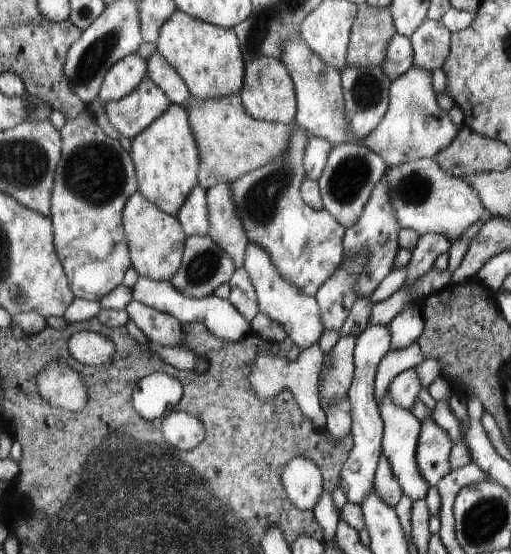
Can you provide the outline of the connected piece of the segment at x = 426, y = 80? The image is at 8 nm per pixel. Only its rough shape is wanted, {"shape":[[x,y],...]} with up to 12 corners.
{"shape":[[411,68],[362,141],[388,167],[432,158],[459,132],[432,73]]}

